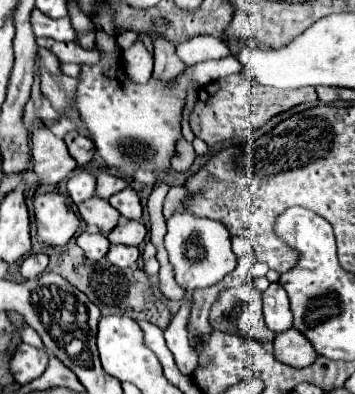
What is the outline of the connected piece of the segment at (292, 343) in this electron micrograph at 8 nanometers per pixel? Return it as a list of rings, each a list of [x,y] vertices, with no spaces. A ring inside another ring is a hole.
[[[288,328],[288,330],[280,332],[280,334],[276,334],[274,356],[280,362],[284,362],[284,364],[288,364],[292,368],[306,368],[318,358],[314,346],[296,328]]]

